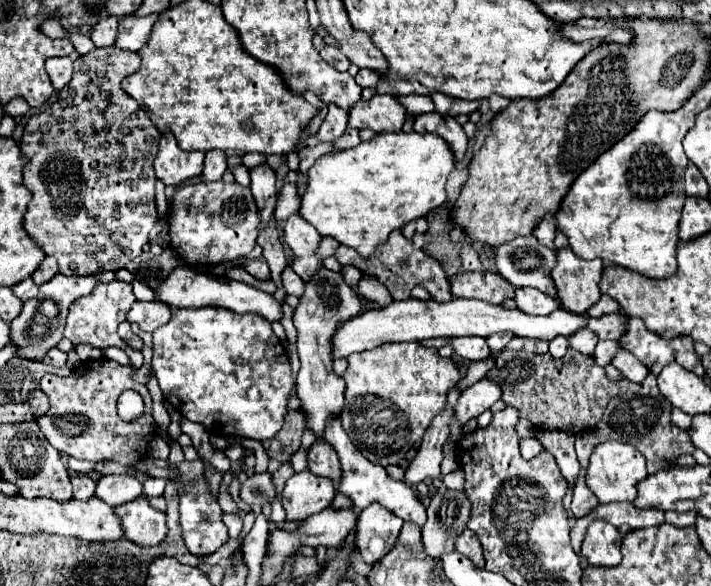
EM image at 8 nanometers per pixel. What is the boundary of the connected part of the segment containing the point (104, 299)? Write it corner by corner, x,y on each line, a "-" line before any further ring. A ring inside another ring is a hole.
110,281
110,283
96,285
90,295
86,295
82,299
76,299
70,305
68,321
66,321
66,329
64,329
64,339
70,339
74,345
88,343
88,345
98,347
98,349
106,349
106,347
122,348
129,355
131,365
135,369
139,369
143,365
142,351
140,354
140,352
131,349
116,333
118,325
126,319
126,311
130,311
134,301
136,299
134,299
130,283

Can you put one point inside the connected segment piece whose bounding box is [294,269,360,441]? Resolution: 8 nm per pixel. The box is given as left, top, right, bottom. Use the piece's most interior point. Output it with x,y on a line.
327,302

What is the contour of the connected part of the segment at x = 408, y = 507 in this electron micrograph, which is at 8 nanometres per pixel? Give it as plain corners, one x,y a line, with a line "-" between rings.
334,419
334,423
330,423
330,435
326,435
326,441
336,449
340,463
342,463
342,483
340,483
340,491
346,493
352,499
352,507
356,511
356,515
366,509
370,503
380,503
382,507
386,507
388,511
392,511
394,515
398,515
404,521
412,521
418,527
424,527
426,521
426,507
420,503
420,499
416,497
416,493
404,483
404,481
394,481
386,469
382,465
374,465
370,463
348,439
346,431
340,425
340,419

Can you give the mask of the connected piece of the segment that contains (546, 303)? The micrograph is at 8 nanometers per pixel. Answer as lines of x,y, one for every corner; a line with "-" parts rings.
520,287
516,289
516,307
528,315
550,315
552,311
558,309
558,301
538,289
530,289
530,287

